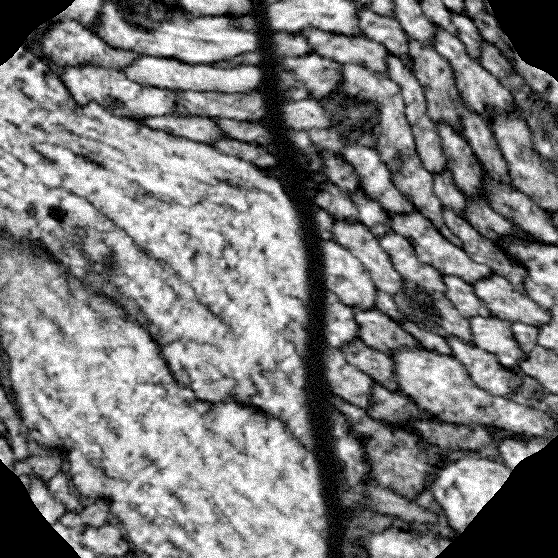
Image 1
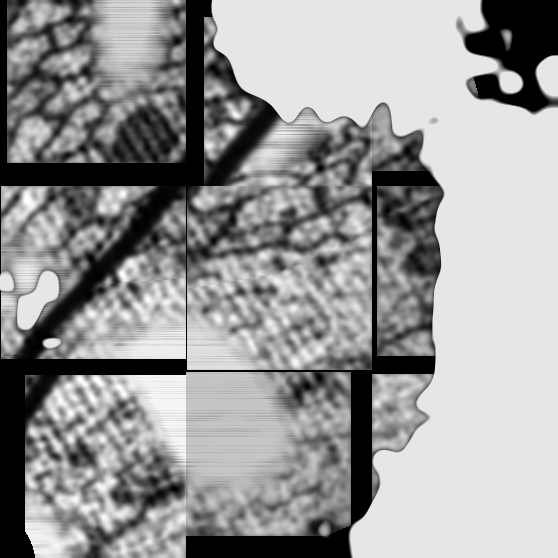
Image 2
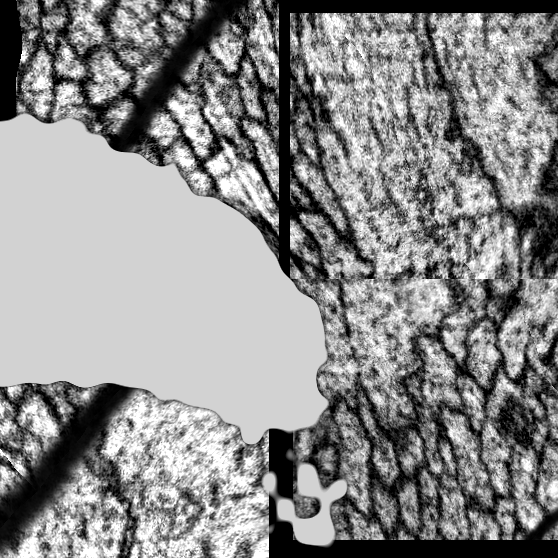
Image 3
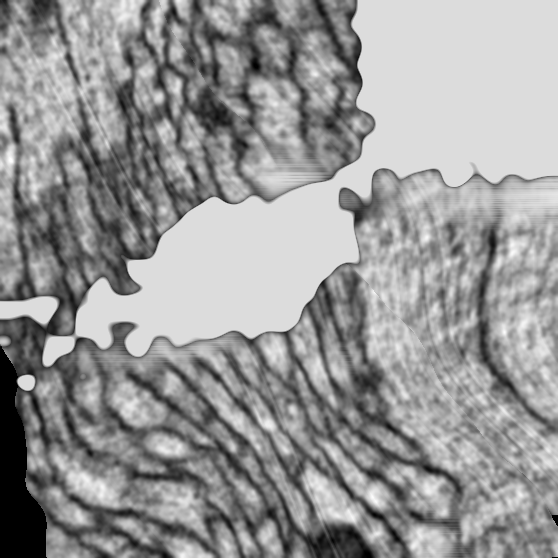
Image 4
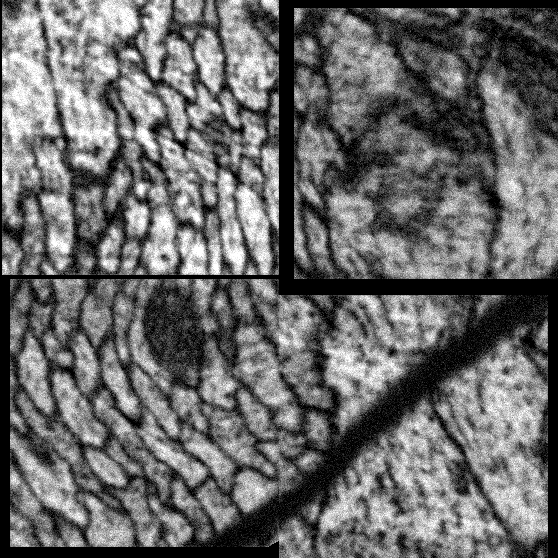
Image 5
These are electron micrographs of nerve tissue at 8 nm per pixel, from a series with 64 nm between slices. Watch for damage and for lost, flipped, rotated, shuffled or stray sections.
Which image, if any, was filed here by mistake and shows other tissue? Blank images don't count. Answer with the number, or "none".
none

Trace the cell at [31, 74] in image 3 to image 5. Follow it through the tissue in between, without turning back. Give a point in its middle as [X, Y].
[33, 369]

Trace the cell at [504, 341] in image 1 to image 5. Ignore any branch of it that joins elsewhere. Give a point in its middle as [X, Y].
[181, 67]

